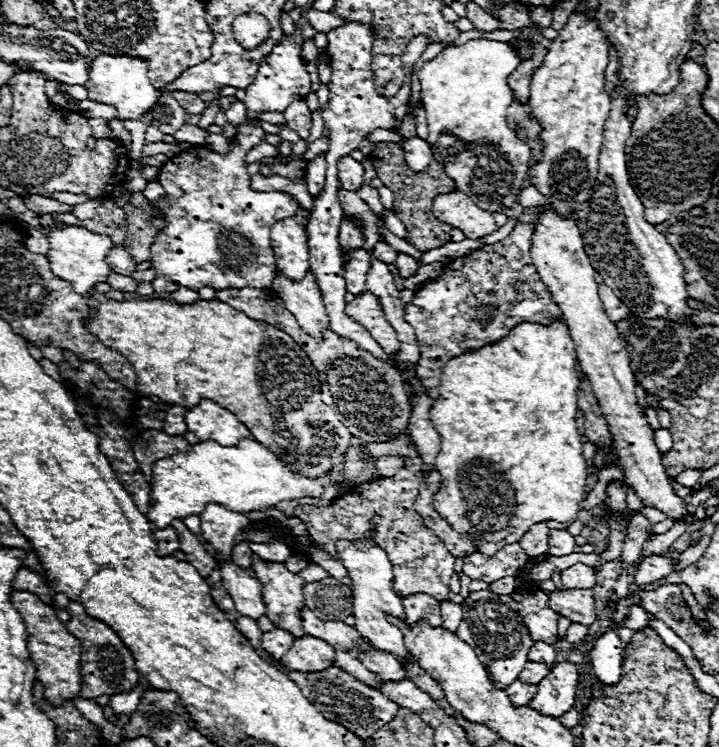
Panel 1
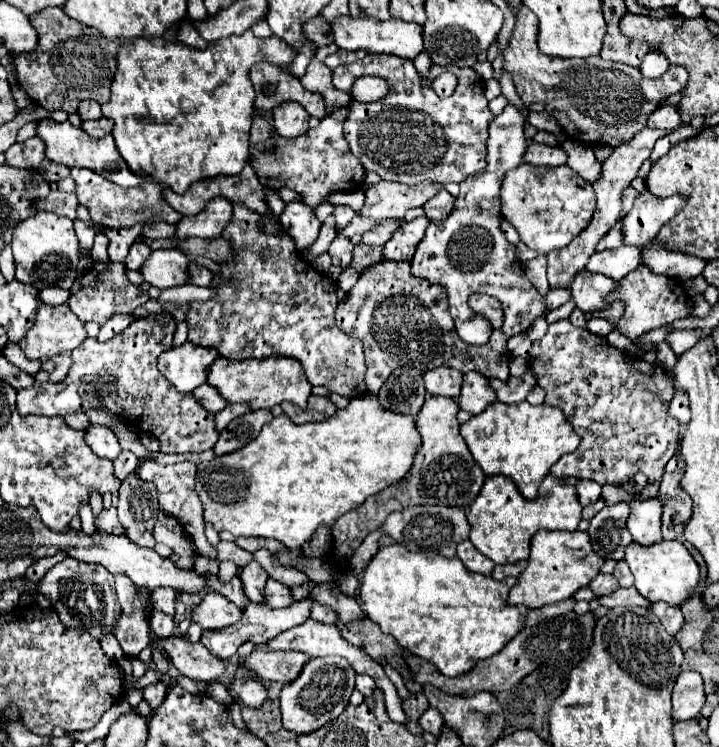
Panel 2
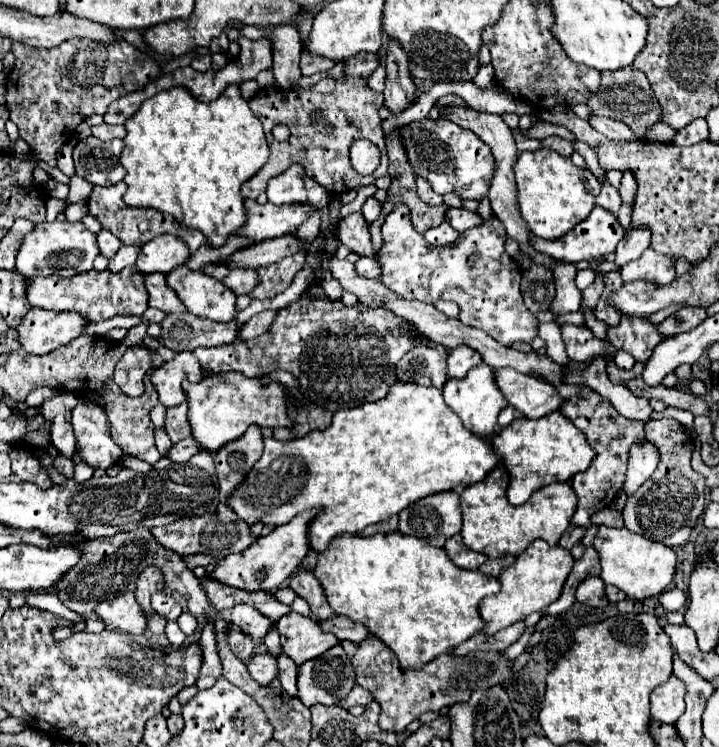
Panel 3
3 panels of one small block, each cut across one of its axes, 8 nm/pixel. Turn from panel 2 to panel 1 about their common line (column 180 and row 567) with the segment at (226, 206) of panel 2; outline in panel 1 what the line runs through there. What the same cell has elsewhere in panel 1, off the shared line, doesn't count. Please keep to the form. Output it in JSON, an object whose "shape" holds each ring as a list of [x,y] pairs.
{"shape":[[[232,560],[220,562],[220,574],[224,580],[224,588],[232,596],[240,614],[250,616],[254,620],[266,614],[266,606],[262,600],[262,584],[254,576],[248,576]]]}

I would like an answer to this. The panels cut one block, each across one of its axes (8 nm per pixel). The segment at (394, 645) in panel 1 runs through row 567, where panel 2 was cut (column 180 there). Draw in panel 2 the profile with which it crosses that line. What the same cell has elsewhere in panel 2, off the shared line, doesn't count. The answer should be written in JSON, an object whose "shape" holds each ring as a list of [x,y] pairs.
{"shape":[[[186,340],[184,344],[160,354],[158,370],[176,386],[178,392],[192,392],[206,382],[208,366],[218,356],[216,348],[196,346]]]}

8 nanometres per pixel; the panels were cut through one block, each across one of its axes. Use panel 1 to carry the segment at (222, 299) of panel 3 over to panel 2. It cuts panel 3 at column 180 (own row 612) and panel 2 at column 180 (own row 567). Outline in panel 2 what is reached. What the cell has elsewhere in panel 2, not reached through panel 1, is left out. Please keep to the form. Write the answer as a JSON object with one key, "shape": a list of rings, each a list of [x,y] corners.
{"shape":[[[160,248],[154,250],[152,256],[142,264],[140,274],[150,286],[164,290],[170,286],[186,284],[188,262],[190,260],[176,248]]]}

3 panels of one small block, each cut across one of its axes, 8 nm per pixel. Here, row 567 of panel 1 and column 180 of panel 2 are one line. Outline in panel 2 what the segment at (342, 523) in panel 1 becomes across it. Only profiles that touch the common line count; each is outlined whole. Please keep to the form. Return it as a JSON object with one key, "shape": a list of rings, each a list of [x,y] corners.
{"shape":[[[150,314],[146,318],[134,320],[126,330],[110,338],[108,342],[100,342],[98,338],[86,338],[76,350],[72,350],[72,368],[68,376],[62,382],[34,382],[30,388],[18,390],[18,412],[24,416],[38,414],[38,416],[66,416],[74,412],[84,412],[84,388],[94,390],[86,400],[92,402],[92,398],[102,398],[100,406],[106,408],[108,414],[118,414],[128,424],[132,424],[140,432],[150,432],[160,442],[162,454],[186,454],[186,452],[202,452],[216,444],[218,430],[214,414],[208,412],[192,394],[182,394],[174,390],[174,386],[158,372],[156,360],[160,352],[166,348],[172,348],[176,322],[170,314]]]}

